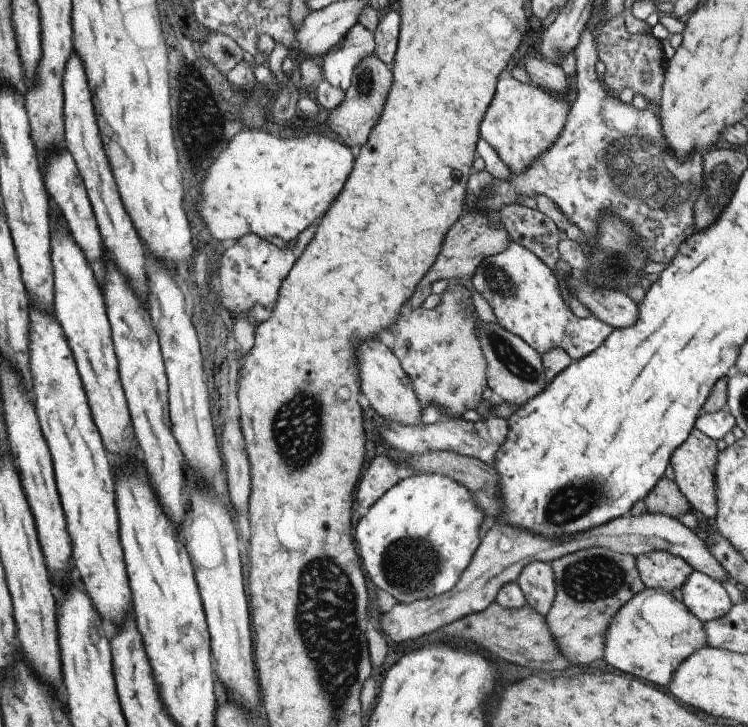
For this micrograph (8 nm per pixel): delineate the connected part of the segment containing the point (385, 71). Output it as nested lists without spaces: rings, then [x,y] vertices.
[[[372,54],[356,67],[351,84],[345,91],[344,100],[336,108],[327,110],[327,116],[324,117],[322,114],[321,121],[326,122],[326,125],[341,137],[341,142],[347,144],[346,146],[350,148],[355,145],[364,146],[368,142],[372,128],[376,126],[382,116],[390,88],[392,88],[391,66],[384,64],[380,58]]]

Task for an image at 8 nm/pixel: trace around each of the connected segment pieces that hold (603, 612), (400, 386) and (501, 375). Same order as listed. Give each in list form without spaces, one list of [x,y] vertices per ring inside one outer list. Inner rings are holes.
[[[602,547],[586,548],[549,562],[555,576],[555,599],[546,624],[560,648],[560,654],[582,666],[604,656],[608,624],[616,612],[647,587],[640,578],[636,557]]]
[[[380,339],[362,342],[356,348],[356,360],[358,360],[358,370],[360,370],[360,390],[363,402],[374,409],[380,416],[379,420],[408,426],[424,425],[423,409],[414,392],[412,380],[402,370],[400,361],[394,356],[391,348],[384,345]]]
[[[479,318],[476,319],[476,334],[480,336],[480,346],[482,346],[484,358],[488,362],[487,386],[492,389],[492,392],[496,392],[500,398],[503,398],[506,402],[510,402],[510,404],[524,406],[524,404],[528,404],[528,400],[532,400],[534,396],[538,396],[548,386],[549,381],[546,378],[544,366],[542,366],[542,356],[537,350],[534,350],[524,340],[520,339],[519,336],[508,332],[498,323],[494,324],[492,322],[492,324],[486,324]]]

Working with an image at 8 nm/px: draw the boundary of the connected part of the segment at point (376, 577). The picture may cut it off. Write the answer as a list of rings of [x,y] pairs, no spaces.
[[[416,473],[395,484],[376,500],[358,522],[353,540],[361,566],[364,566],[374,585],[388,592],[399,603],[412,604],[436,598],[456,586],[480,546],[486,526],[483,523],[487,520],[464,484],[442,474]]]

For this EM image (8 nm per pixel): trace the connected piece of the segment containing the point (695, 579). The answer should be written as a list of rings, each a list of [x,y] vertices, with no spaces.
[[[696,570],[681,590],[684,606],[702,622],[718,620],[732,610],[732,601],[722,583]]]

